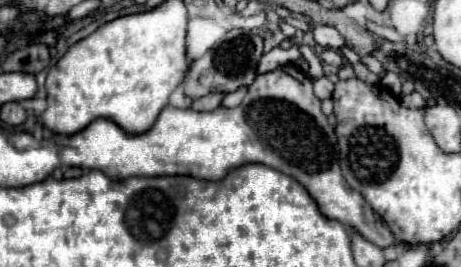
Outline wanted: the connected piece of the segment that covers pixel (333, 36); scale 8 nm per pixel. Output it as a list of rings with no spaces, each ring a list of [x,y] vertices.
[[[316,25],[312,33],[314,33],[316,43],[322,45],[322,47],[340,49],[346,43],[346,39],[340,35],[340,31],[334,29],[334,27],[330,27],[330,25]]]

